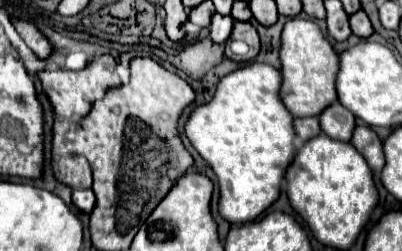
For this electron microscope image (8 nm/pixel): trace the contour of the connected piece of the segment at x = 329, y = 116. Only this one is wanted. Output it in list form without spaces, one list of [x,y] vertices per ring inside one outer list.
[[[334,103],[320,115],[320,125],[328,137],[348,141],[352,139],[352,127],[356,127],[356,117],[352,117],[352,113],[340,103]]]

